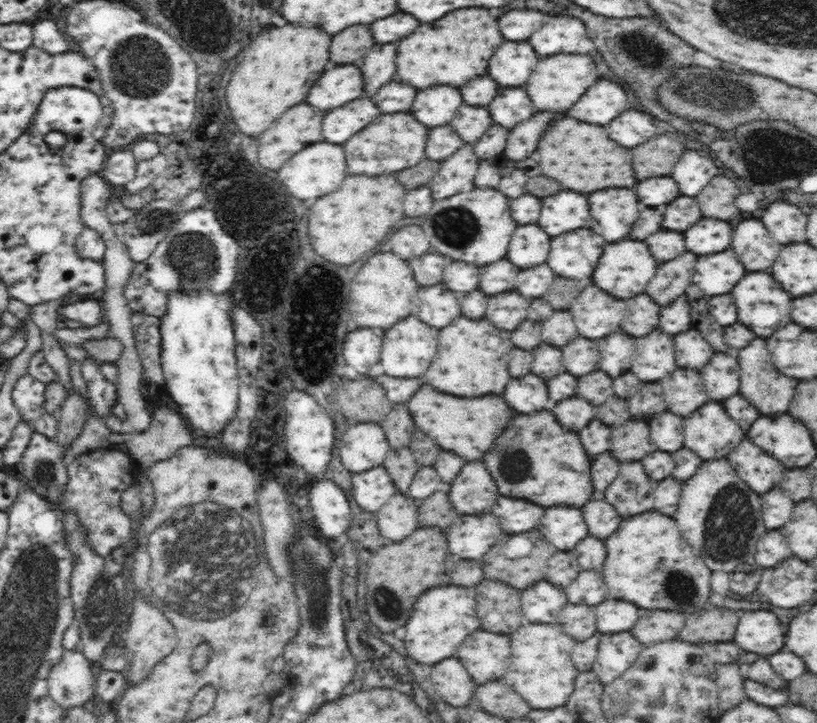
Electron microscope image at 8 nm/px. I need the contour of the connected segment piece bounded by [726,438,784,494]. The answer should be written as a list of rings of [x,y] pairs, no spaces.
[[[748,438],[742,440],[726,458],[728,462],[732,462],[732,468],[740,479],[758,494],[772,490],[782,480],[784,468],[780,466],[780,462],[776,462],[776,458],[760,450]]]

